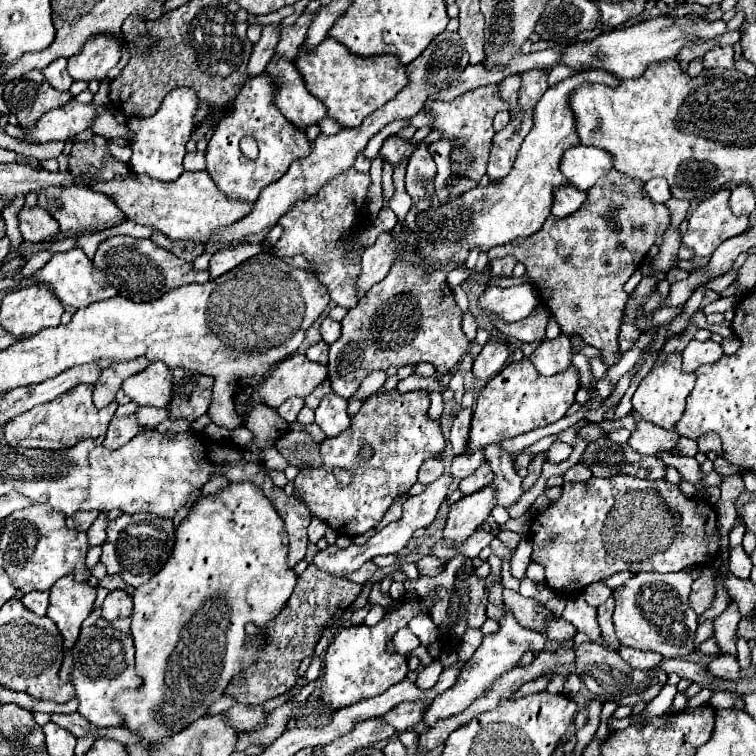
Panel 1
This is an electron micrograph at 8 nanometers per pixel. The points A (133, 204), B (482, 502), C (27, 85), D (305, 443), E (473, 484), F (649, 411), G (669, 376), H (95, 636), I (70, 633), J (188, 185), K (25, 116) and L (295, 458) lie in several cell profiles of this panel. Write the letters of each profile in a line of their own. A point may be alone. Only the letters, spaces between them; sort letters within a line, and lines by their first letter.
A J
B
C K
D L
E
F G
H
I

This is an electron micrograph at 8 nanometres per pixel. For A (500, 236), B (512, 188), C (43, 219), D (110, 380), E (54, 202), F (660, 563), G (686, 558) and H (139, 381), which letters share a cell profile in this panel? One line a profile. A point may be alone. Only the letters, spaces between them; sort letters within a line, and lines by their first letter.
A B
C
D
E
F G
H

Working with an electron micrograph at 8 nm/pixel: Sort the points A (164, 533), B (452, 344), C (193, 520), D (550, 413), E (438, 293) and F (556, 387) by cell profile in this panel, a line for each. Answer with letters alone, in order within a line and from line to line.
A
B E
C
D F

